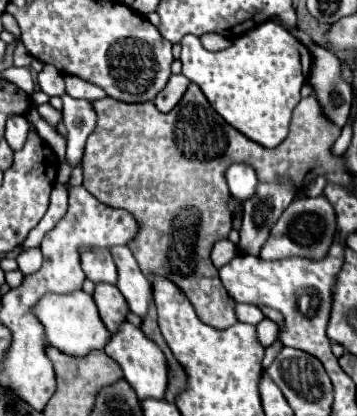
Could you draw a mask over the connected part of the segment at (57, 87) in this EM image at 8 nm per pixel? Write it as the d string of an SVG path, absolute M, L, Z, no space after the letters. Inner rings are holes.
M45 65L43 71L39 73L39 87L49 97L51 95L59 95L59 97L65 95L65 79L53 65Z

